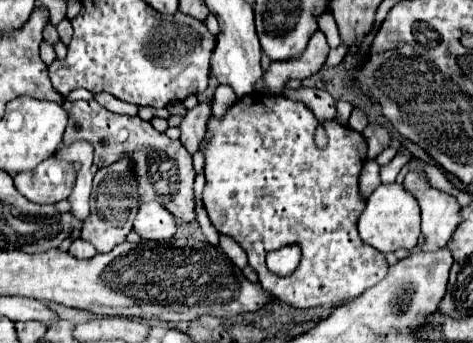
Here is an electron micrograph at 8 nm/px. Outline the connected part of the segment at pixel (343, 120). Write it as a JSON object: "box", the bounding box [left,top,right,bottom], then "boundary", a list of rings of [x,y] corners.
{"box":[336,100,353,126],"boundary":[[[339,100],[336,103],[336,107],[337,107],[336,121],[341,125],[347,126],[351,112],[353,110],[353,106],[349,102]]]}

